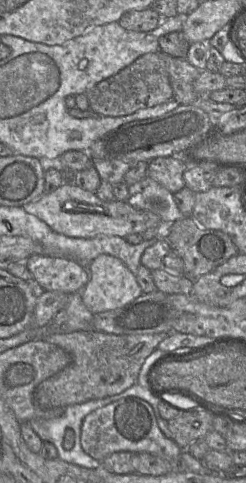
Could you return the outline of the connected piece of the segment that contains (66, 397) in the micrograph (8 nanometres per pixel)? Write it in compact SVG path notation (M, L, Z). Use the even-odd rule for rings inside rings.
M76 331L49 335L41 340L57 345L71 356L70 364L34 389L34 404L40 409L64 408L119 394L137 383L140 369L168 334L116 335Z

